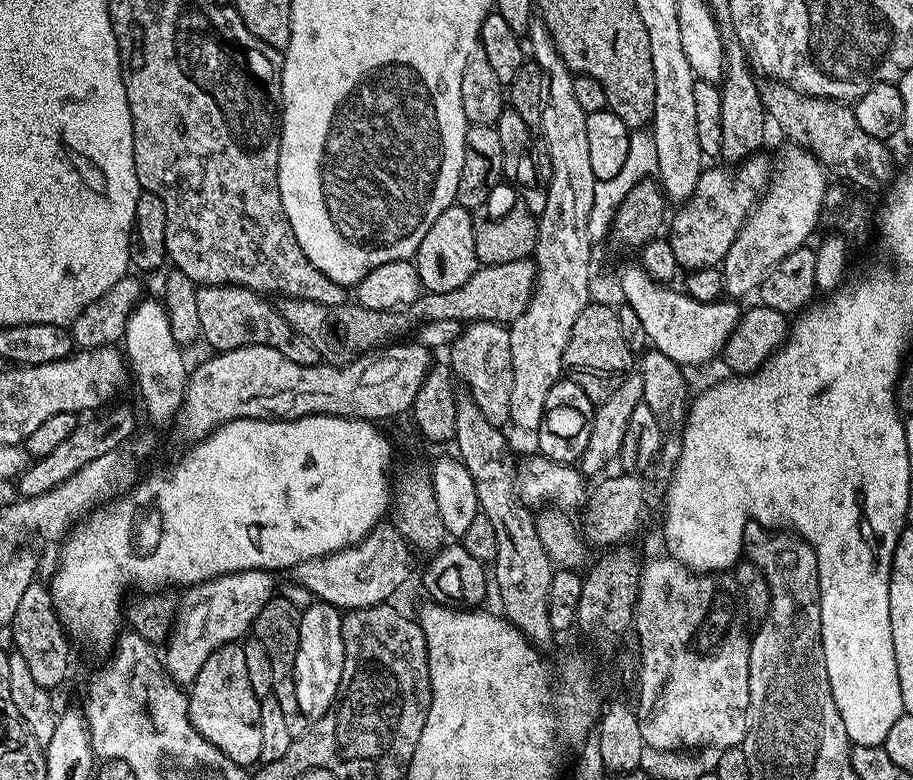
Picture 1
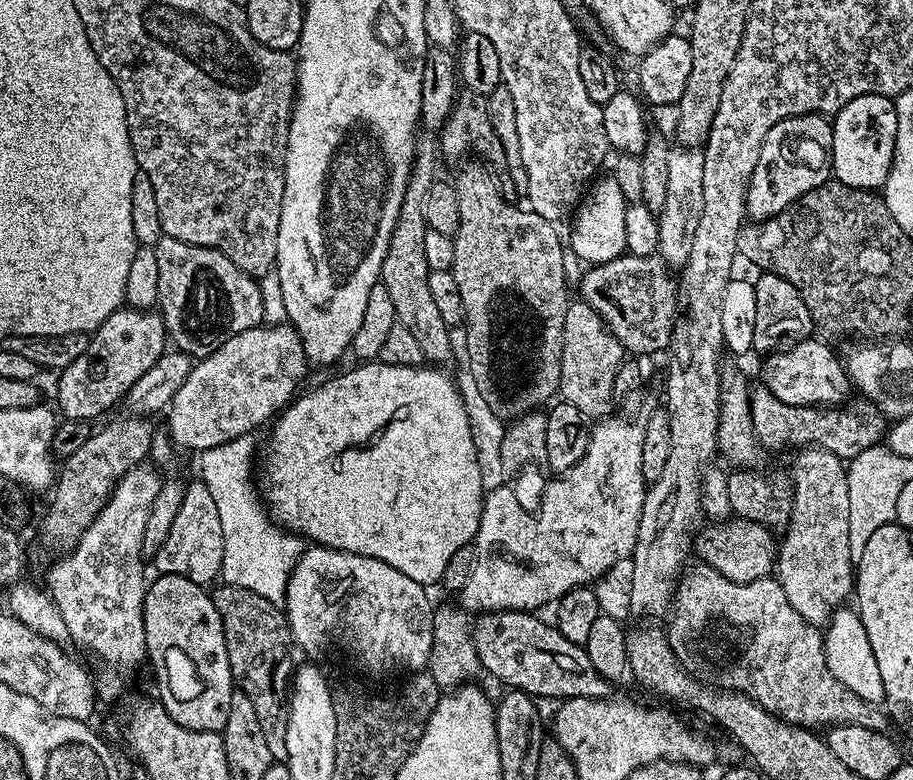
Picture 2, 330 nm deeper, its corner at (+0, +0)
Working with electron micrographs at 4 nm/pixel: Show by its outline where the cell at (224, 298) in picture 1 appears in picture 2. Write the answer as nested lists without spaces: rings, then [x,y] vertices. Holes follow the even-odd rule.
[[[161,235],[160,241],[154,245],[158,260],[158,278],[168,282],[172,272],[176,277],[172,285],[161,287],[158,308],[164,317],[164,327],[170,330],[170,336],[177,340],[179,351],[188,353],[193,358],[203,358],[218,350],[234,334],[242,334],[246,330],[257,327],[264,316],[264,300],[256,289],[256,284],[249,273],[240,269],[225,252],[216,248],[203,248],[201,244],[187,244],[178,238]],[[196,316],[208,316],[212,324],[196,324]]]

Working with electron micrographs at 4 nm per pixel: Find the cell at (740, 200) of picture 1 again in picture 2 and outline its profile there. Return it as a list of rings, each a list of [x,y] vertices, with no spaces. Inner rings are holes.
[[[820,114],[791,116],[768,131],[754,166],[754,174],[748,179],[746,212],[753,221],[775,218],[833,175],[832,124],[824,120],[827,119]]]

